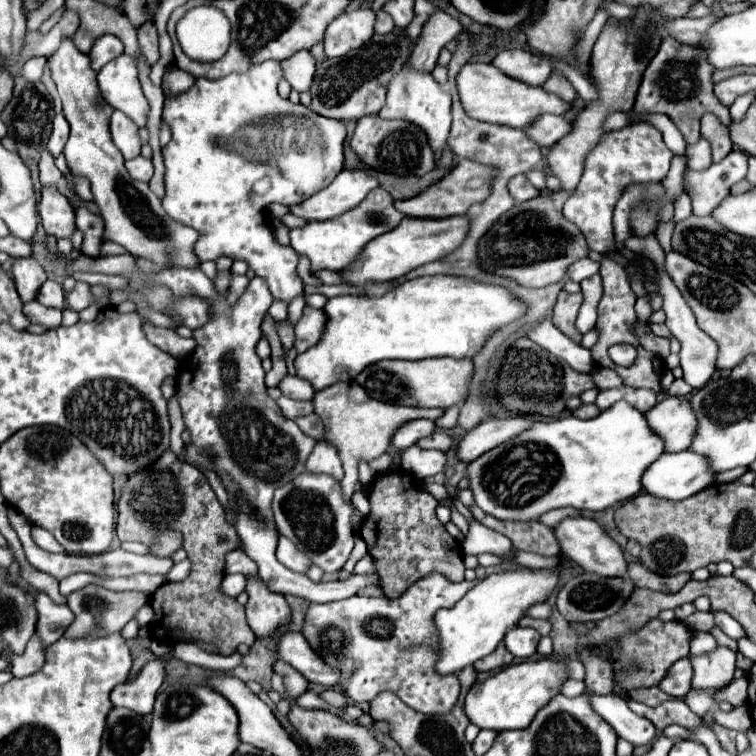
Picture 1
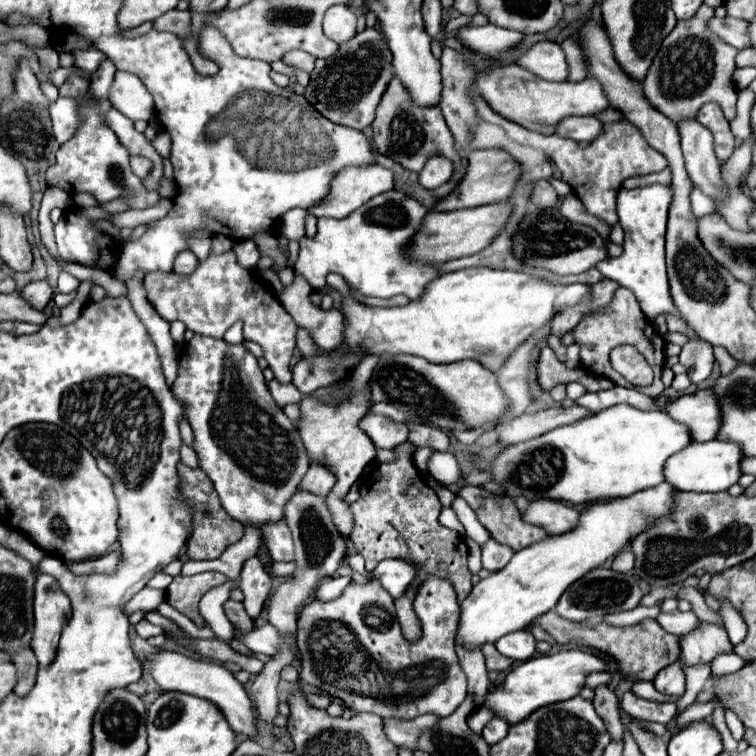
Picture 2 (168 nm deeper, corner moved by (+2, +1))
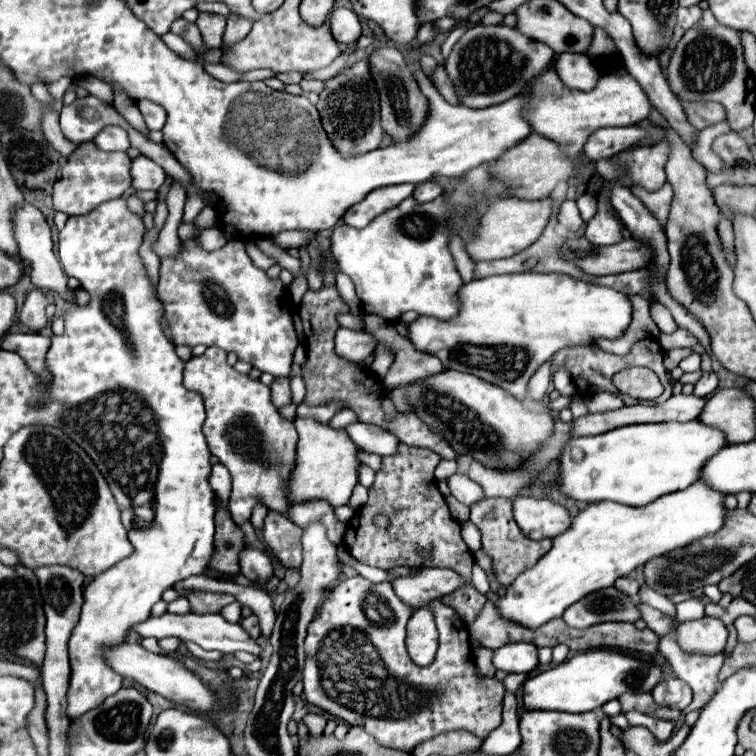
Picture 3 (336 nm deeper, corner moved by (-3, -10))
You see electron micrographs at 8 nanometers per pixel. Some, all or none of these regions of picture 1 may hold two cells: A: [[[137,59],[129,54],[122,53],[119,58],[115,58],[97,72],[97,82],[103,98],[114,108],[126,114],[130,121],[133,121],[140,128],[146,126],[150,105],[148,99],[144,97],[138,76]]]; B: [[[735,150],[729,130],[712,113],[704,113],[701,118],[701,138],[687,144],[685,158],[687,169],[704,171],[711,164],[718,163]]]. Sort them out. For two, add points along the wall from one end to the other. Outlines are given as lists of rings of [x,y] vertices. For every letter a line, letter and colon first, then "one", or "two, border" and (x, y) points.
A: one
B: two, border (701, 137), (710, 145), (713, 162)

